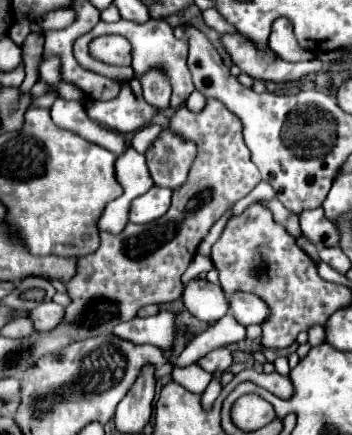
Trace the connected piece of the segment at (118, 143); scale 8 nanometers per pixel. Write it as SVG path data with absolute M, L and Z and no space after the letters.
M58 98L52 106L52 120L56 126L70 130L110 152L114 152L116 156L124 150L128 150L128 144L124 140L124 134L108 130L104 126L100 126L98 122L90 120L86 114L86 106L78 100L64 100Z

